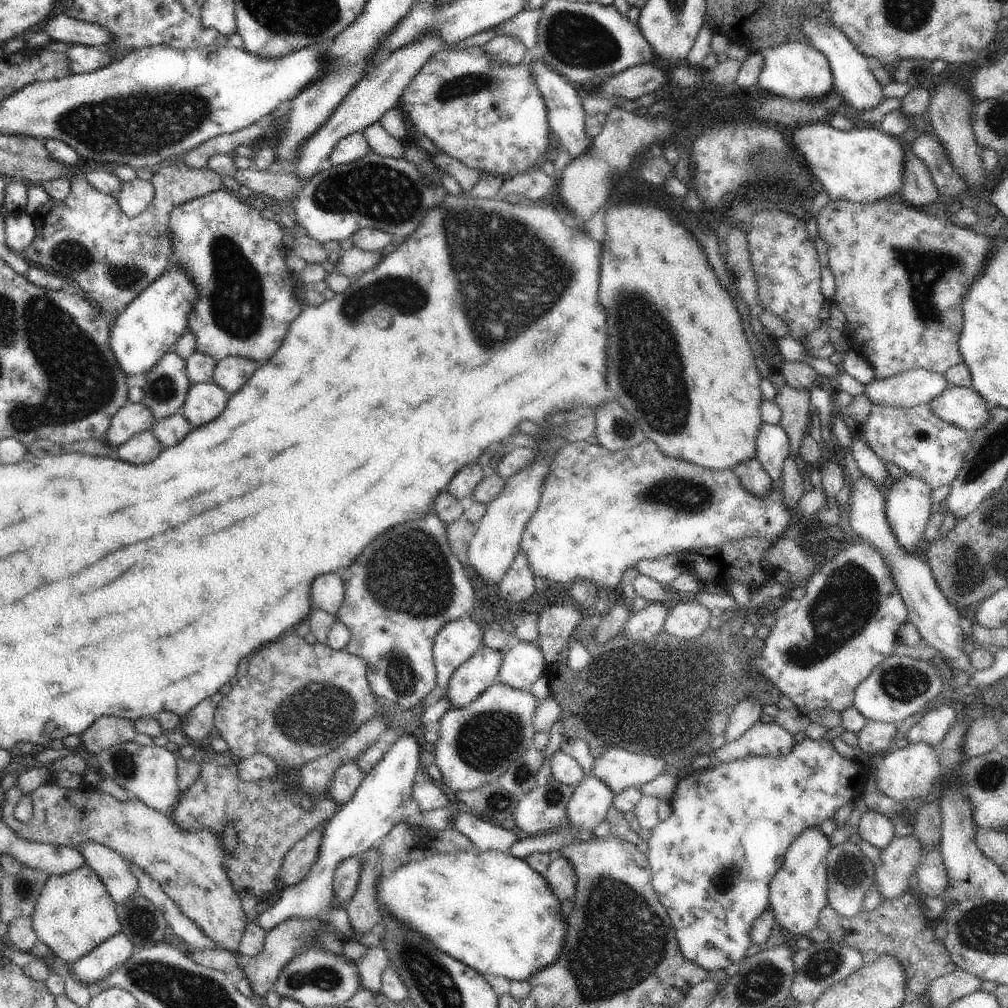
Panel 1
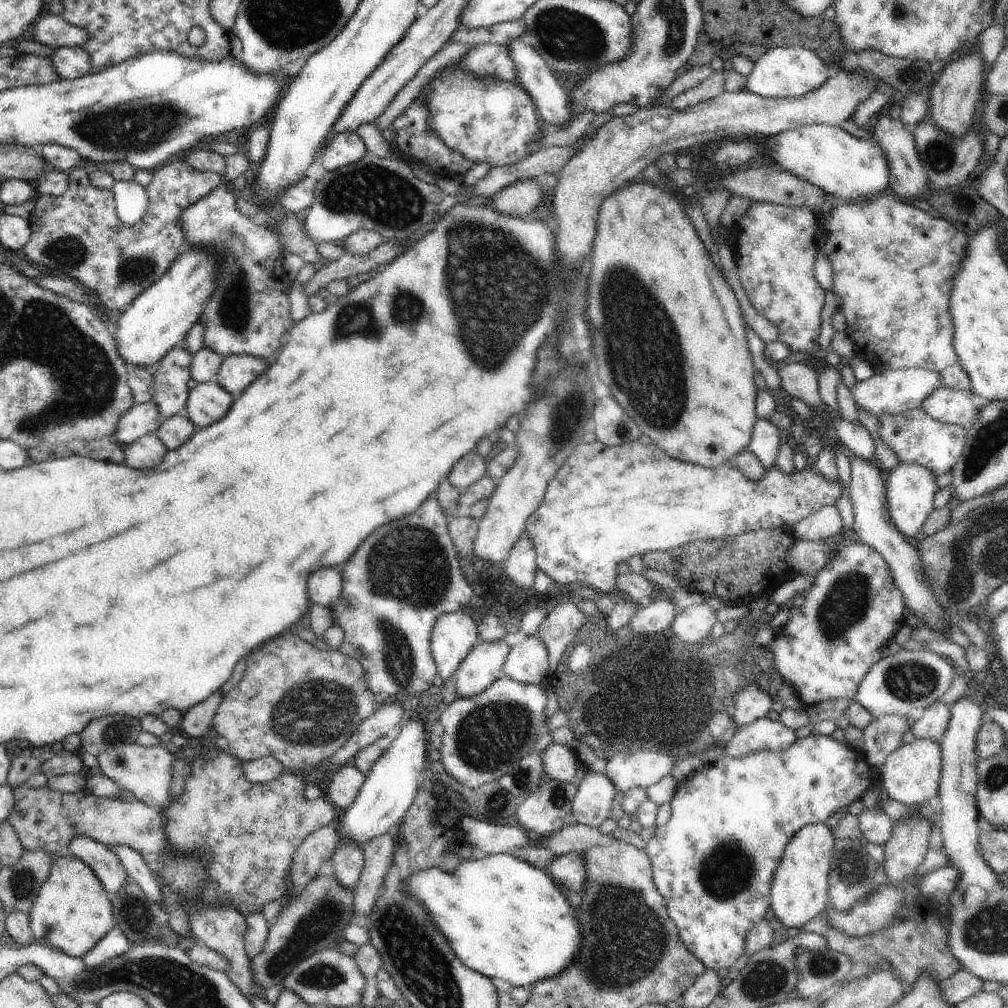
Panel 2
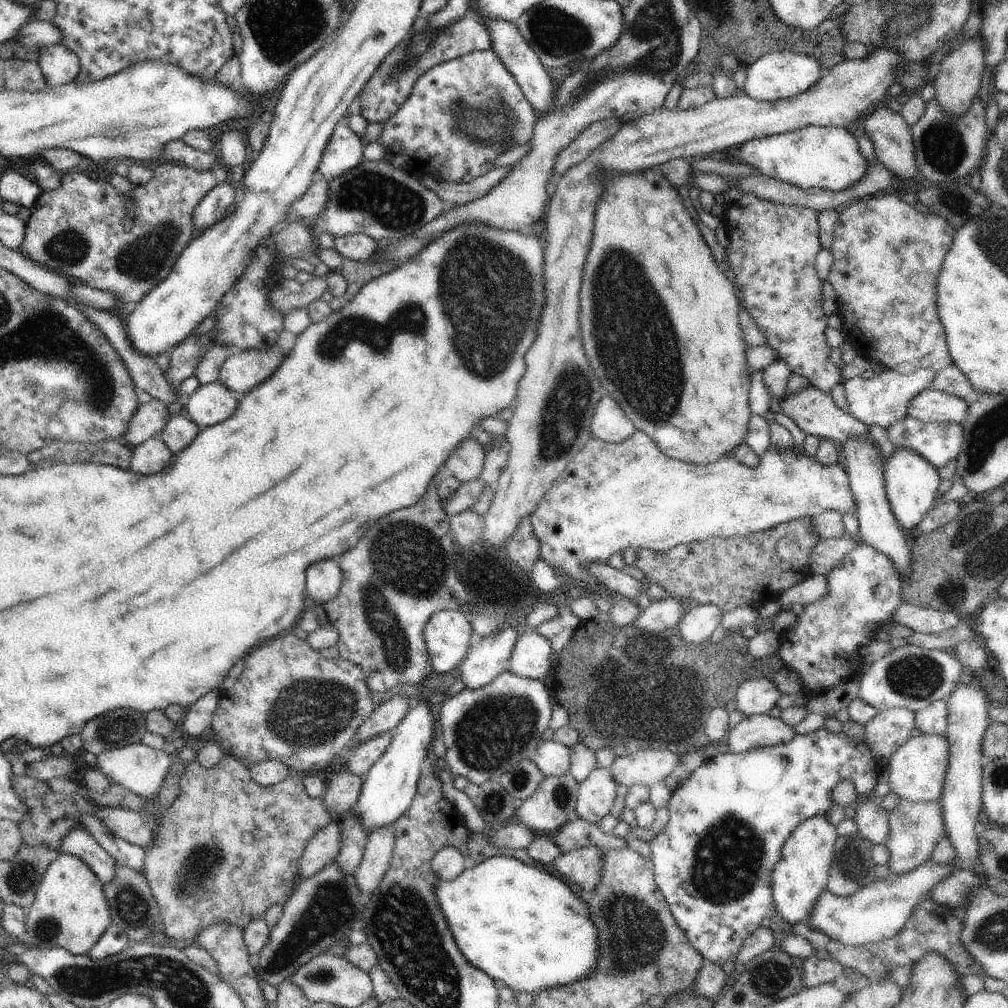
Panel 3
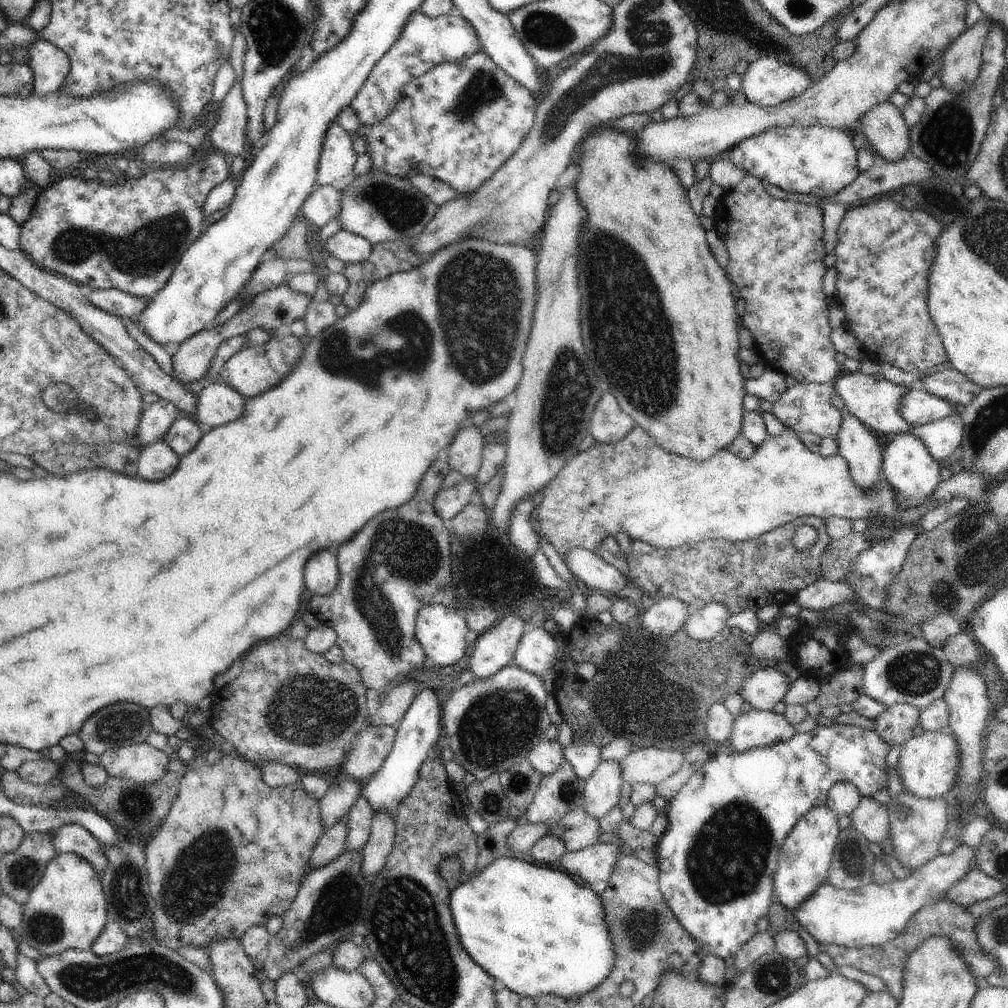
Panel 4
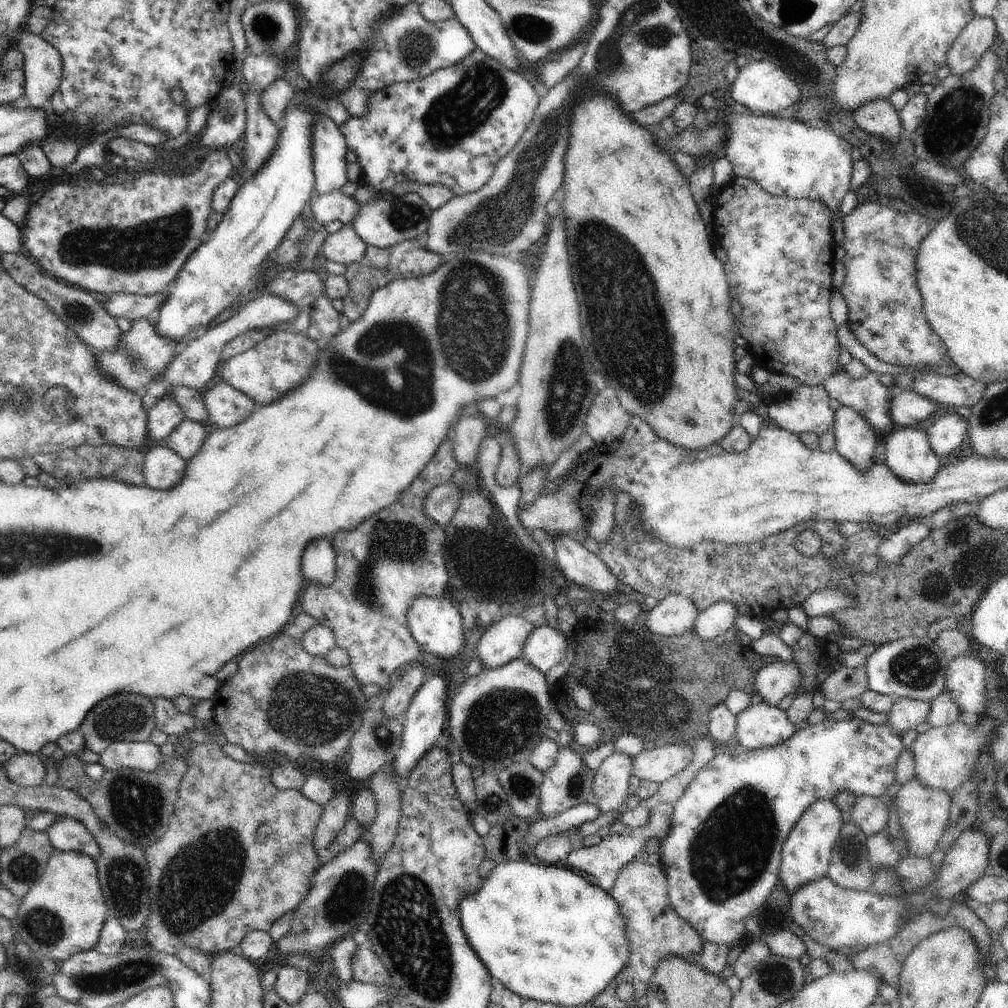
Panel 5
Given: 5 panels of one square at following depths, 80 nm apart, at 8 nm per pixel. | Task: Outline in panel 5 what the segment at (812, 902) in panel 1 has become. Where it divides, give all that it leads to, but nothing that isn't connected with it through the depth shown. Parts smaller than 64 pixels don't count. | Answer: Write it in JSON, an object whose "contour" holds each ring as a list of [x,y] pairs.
{"contour":[[[829,798],[818,800],[808,806],[792,828],[781,853],[782,861],[778,876],[780,886],[784,888],[784,892],[788,892],[790,898],[798,888],[804,888],[806,884],[812,884],[827,876],[832,852],[843,826],[842,813]]]}

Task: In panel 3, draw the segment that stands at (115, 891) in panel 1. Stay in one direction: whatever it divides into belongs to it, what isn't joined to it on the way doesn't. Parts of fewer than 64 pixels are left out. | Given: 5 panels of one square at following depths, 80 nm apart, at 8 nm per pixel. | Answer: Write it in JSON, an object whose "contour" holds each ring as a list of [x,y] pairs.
{"contour":[[[83,827],[74,828],[64,836],[60,854],[72,854],[80,858],[105,885],[116,878],[116,858],[110,856],[102,846]]]}

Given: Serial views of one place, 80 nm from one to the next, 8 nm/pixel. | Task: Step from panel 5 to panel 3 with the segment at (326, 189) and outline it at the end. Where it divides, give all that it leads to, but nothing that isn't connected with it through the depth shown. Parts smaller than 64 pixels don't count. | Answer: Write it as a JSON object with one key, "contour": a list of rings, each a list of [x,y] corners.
{"contour":[[[348,116],[335,127],[332,137],[324,150],[318,174],[328,183],[338,179],[344,172],[356,168],[362,163],[365,145],[347,126]]]}

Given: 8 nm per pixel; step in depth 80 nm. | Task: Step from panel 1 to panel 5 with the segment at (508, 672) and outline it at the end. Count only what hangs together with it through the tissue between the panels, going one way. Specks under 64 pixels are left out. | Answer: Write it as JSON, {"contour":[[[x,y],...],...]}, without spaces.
{"contour":[[[546,623],[528,634],[518,658],[545,674],[564,660],[566,652],[568,640],[564,632]]]}

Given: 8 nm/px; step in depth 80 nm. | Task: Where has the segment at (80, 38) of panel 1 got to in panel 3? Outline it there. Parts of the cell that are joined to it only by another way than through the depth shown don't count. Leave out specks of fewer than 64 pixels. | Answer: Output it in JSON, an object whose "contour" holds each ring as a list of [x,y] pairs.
{"contour":[[[35,17],[20,28],[20,32],[10,41],[10,45],[19,41],[26,48],[42,49],[46,46],[62,45],[62,30],[52,22],[44,22]]]}

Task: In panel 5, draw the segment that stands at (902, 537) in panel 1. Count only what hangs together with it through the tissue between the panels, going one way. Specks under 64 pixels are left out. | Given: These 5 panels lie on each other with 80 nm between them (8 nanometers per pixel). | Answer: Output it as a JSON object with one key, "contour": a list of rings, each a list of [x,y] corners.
{"contour":[[[921,427],[894,430],[886,438],[885,460],[906,484],[932,484],[942,468],[941,457],[932,450],[928,432]]]}

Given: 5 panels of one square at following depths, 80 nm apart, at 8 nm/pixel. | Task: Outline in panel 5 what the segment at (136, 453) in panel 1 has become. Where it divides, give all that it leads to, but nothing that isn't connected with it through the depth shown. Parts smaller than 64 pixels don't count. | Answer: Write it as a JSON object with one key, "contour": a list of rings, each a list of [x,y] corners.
{"contour":[[[168,447],[146,448],[143,473],[146,484],[156,490],[168,490],[180,484],[186,462]]]}

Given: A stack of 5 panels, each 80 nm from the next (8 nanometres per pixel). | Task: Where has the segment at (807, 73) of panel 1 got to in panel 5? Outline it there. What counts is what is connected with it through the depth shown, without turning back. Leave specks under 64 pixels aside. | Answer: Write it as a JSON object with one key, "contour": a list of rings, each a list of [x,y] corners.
{"contour":[[[749,60],[741,61],[739,73],[732,85],[729,85],[728,98],[739,102],[752,113],[779,116],[788,110],[799,100],[800,89],[796,82],[788,76],[788,73],[777,64],[770,61]]]}

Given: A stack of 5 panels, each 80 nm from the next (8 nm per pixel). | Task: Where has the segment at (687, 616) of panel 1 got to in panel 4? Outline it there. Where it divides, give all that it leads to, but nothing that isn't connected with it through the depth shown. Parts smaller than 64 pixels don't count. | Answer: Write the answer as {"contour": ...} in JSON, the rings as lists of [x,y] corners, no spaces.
{"contour":[[[711,603],[698,611],[692,610],[684,624],[685,633],[694,640],[719,639],[730,613],[724,604]]]}

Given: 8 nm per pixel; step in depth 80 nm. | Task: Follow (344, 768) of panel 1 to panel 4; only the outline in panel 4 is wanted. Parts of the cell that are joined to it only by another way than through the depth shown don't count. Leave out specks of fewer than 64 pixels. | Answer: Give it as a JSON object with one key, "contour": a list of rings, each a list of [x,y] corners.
{"contour":[[[349,776],[344,782],[334,784],[328,788],[324,798],[320,800],[324,831],[330,830],[334,824],[345,820],[352,806],[362,795],[362,790],[359,782]]]}

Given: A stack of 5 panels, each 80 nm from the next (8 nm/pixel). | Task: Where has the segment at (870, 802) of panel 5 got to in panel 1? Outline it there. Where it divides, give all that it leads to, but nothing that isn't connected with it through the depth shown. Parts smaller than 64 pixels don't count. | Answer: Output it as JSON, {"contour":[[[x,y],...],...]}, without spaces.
{"contour":[[[866,811],[859,823],[859,835],[863,841],[878,847],[881,851],[891,843],[895,831],[892,820],[876,811]]]}

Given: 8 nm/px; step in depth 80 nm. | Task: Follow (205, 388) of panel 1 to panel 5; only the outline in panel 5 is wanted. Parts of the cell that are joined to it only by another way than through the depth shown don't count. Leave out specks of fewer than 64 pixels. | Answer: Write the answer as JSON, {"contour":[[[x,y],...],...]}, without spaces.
{"contour":[[[220,383],[203,393],[205,407],[208,411],[208,422],[215,428],[236,426],[254,412],[254,402],[243,392],[236,390],[228,383]]]}

